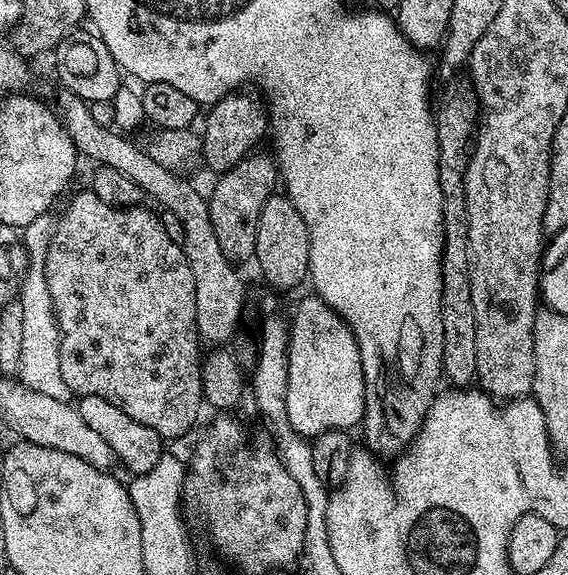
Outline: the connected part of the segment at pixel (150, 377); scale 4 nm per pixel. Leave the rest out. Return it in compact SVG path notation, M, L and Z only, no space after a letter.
M91 189L80 191L64 207L60 219L55 220L52 236L44 251L44 287L48 291L48 299L52 302L51 314L54 326L60 331L60 368L62 381L66 381L69 392L79 397L102 397L102 401L110 401L110 405L118 405L122 413L134 417L141 425L148 425L165 441L184 435L196 423L202 408L202 392L200 390L200 368L202 366L201 340L196 333L196 294L194 293L194 273L190 273L190 265L184 256L184 248L177 240L166 233L160 223L160 216L154 210L147 211L143 205L113 206L103 203Z

